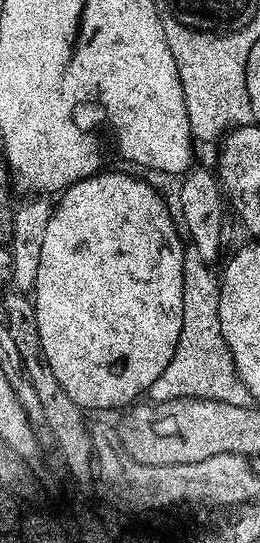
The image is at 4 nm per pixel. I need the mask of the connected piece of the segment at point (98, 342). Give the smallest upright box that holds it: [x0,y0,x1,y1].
[31,170,187,412]

